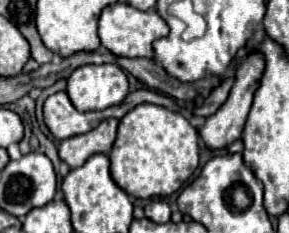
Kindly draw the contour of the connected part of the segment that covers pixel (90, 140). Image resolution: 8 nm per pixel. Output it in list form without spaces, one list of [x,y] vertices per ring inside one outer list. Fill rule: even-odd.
[[[108,118],[86,134],[62,140],[58,146],[60,160],[66,162],[70,168],[78,168],[92,154],[108,154],[116,140],[116,128],[118,128],[118,120]]]

